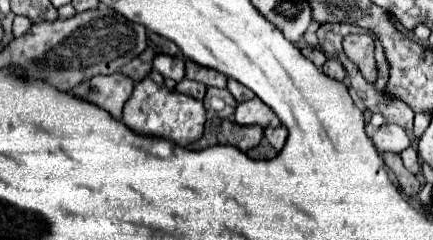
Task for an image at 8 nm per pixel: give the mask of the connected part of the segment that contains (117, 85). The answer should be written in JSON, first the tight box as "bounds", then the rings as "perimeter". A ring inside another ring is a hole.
{"bounds":[70,73,134,119],"perimeter":[[[122,73],[114,75],[96,75],[80,85],[76,85],[70,93],[78,99],[94,103],[108,111],[114,119],[122,117],[122,107],[132,95],[134,81]]]}

